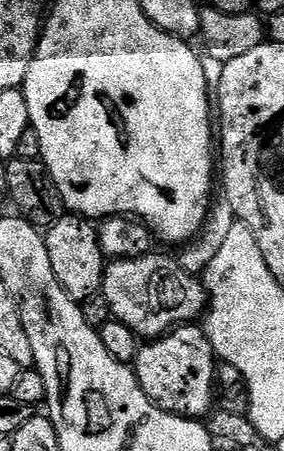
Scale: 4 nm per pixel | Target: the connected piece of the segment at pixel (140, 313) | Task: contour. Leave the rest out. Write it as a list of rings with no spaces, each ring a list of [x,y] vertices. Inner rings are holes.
[[[157,255],[113,260],[105,269],[103,295],[110,317],[146,341],[165,336],[180,325],[200,321],[210,303],[200,275],[183,270],[180,259]]]

